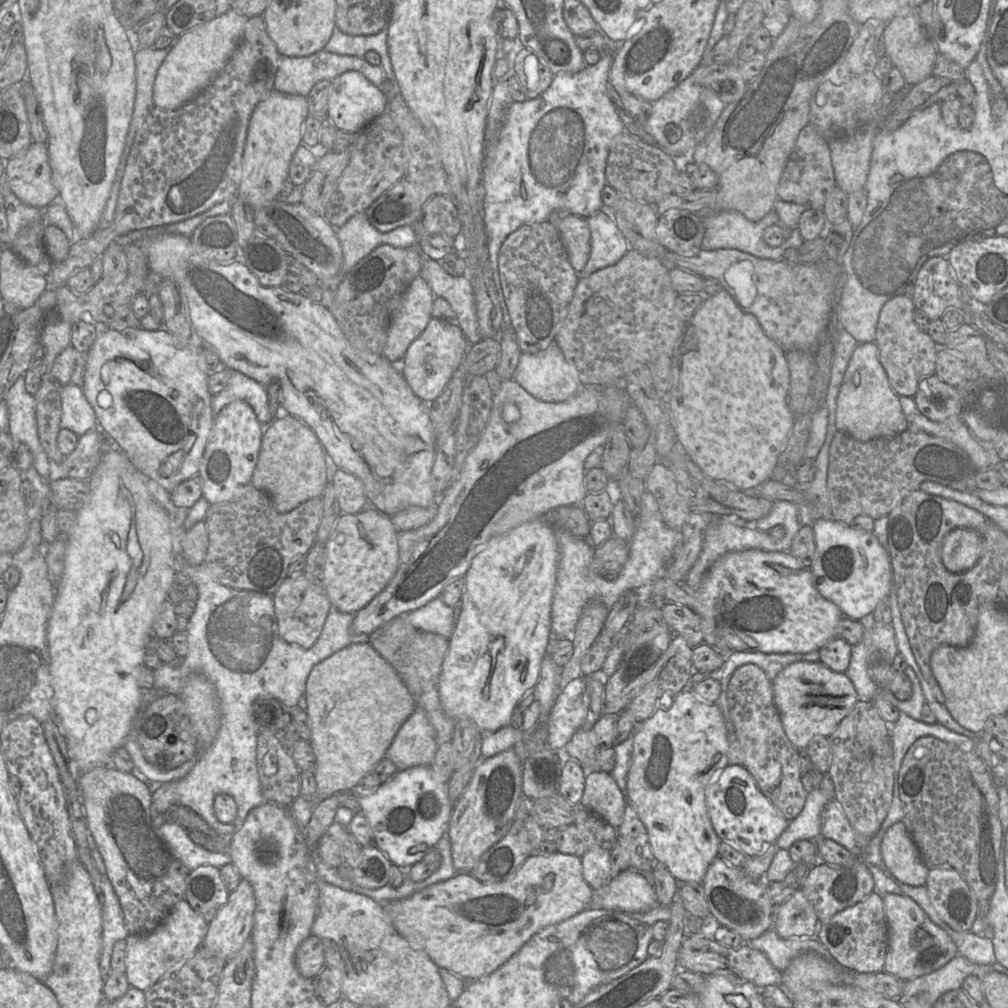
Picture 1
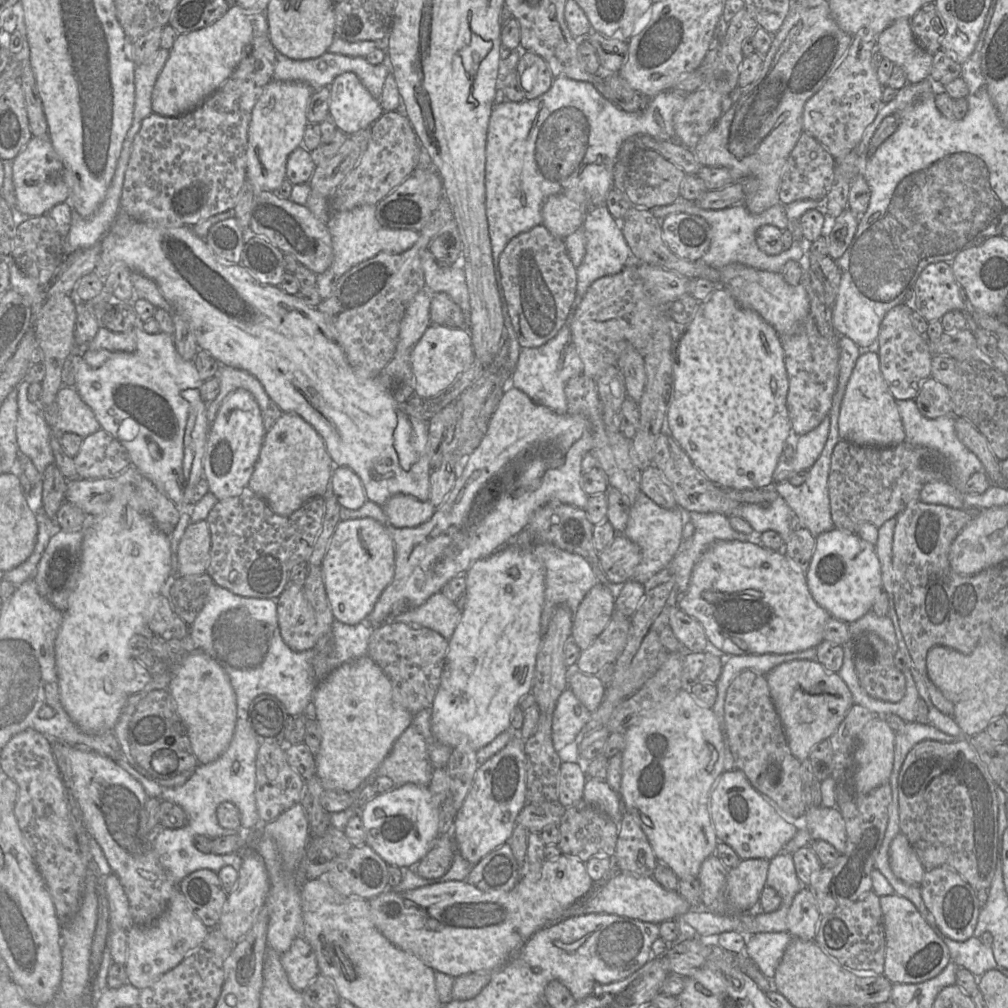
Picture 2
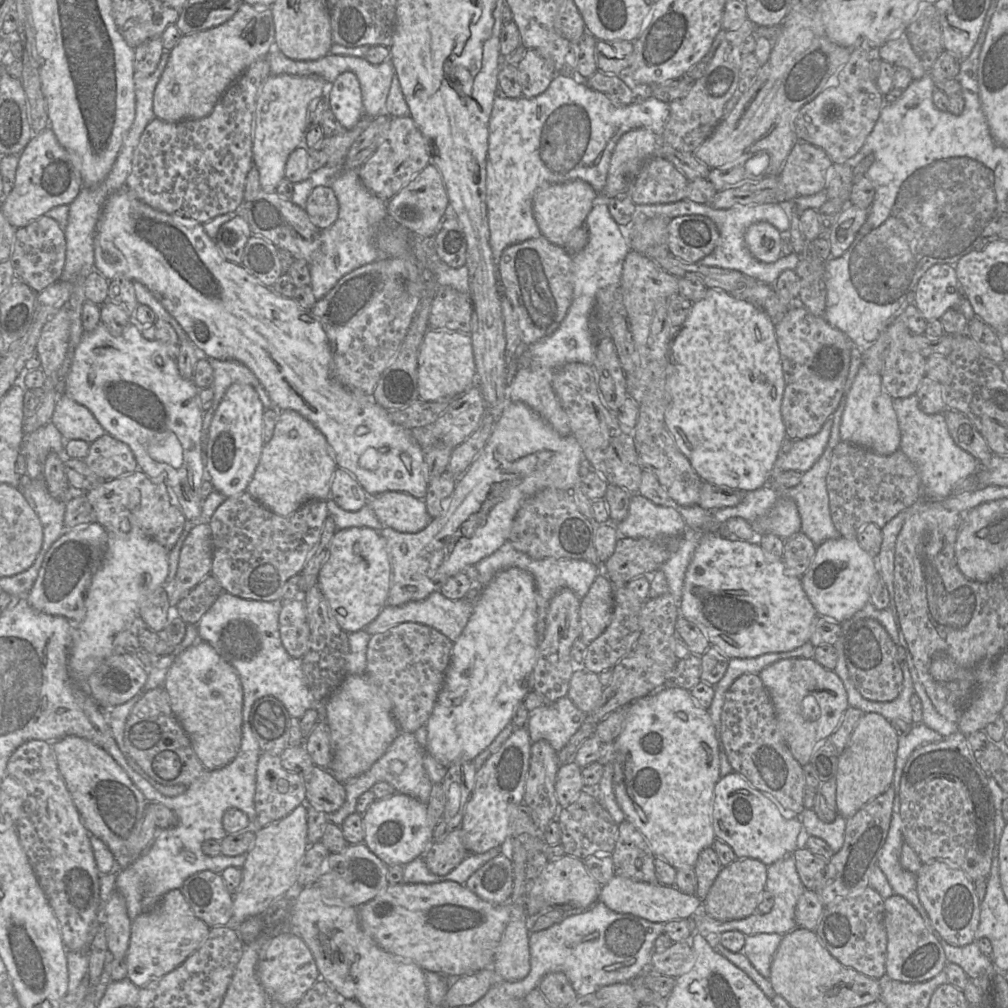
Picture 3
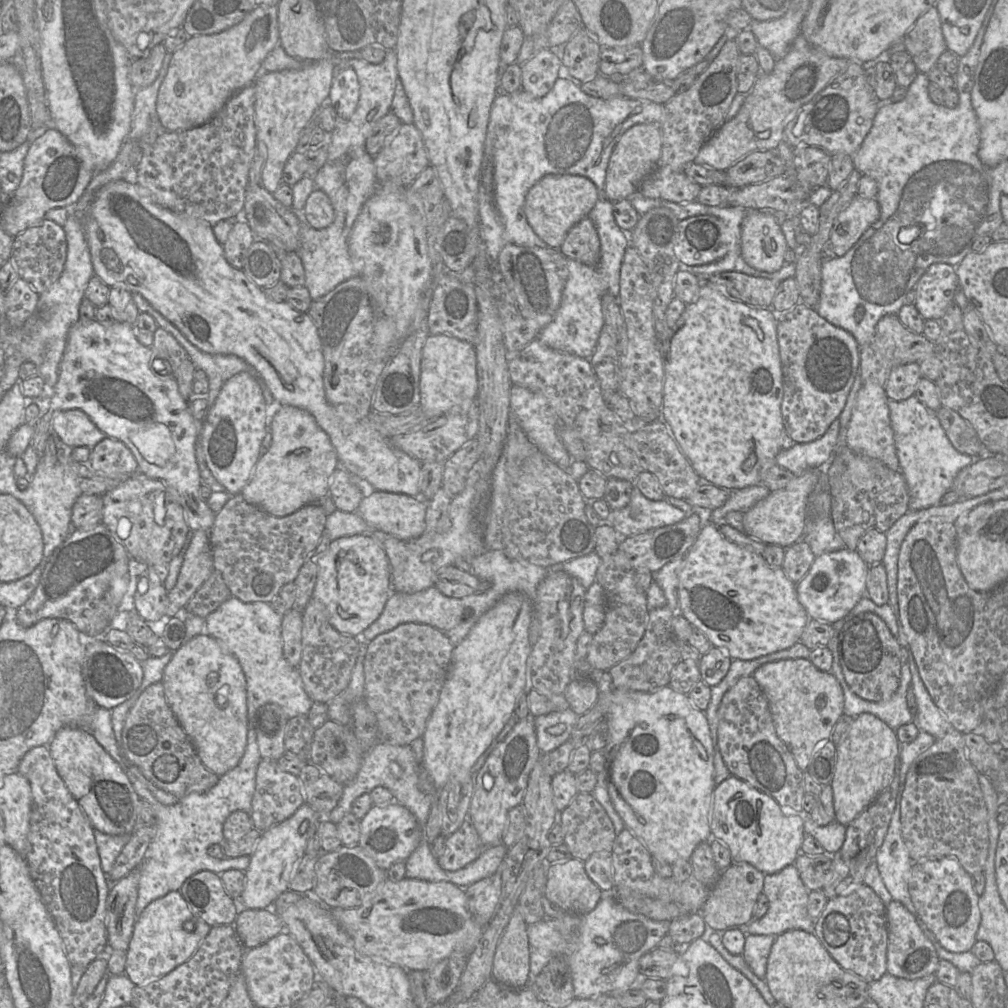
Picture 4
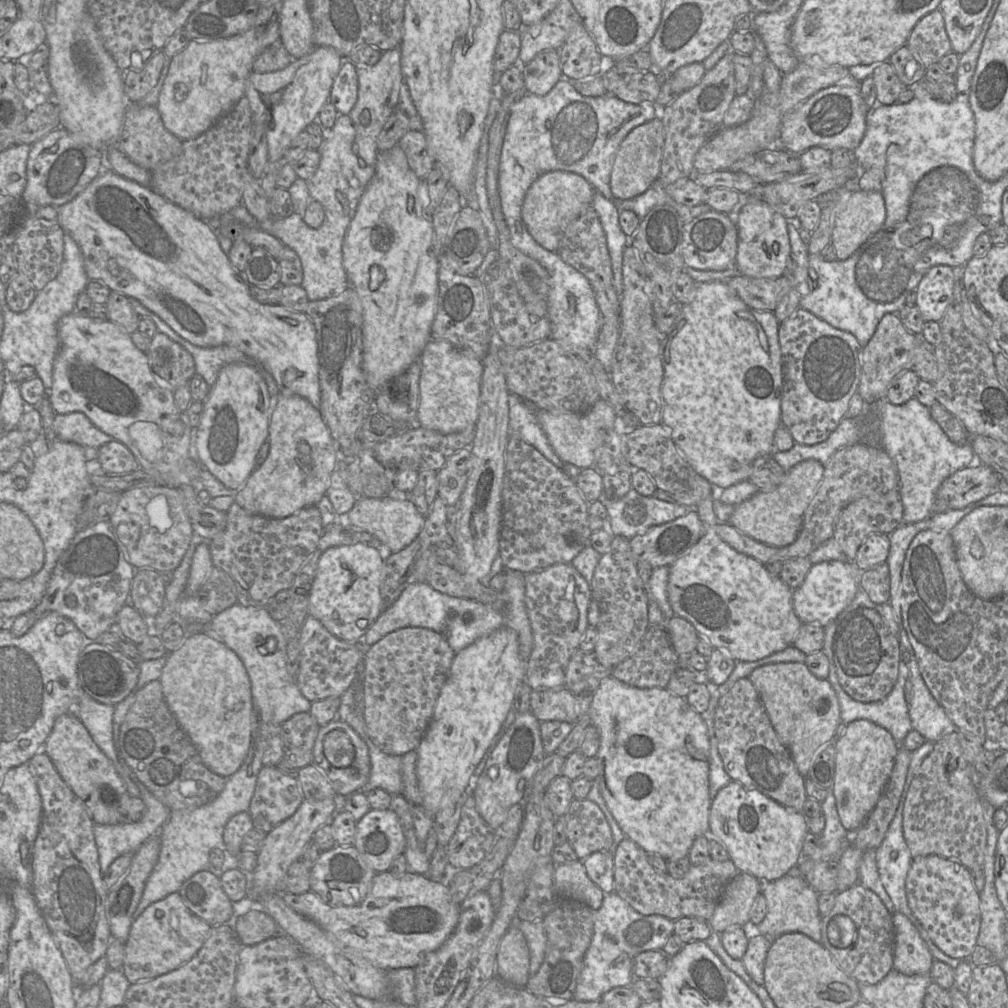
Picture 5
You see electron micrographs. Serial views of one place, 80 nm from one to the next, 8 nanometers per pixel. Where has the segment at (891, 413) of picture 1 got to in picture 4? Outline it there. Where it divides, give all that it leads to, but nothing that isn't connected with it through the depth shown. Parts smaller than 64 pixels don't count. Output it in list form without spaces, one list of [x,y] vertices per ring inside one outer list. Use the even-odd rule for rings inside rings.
[[[863,382],[852,409],[845,445],[855,453],[880,460],[891,470],[900,469],[890,421],[888,397],[883,386],[875,382]]]

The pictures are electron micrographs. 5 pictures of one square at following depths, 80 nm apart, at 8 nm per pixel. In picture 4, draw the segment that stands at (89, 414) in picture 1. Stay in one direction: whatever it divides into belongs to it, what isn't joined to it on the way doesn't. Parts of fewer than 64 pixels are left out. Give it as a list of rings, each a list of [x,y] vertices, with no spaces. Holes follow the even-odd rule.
[[[81,409],[60,410],[53,413],[51,424],[64,445],[93,448],[107,437]]]

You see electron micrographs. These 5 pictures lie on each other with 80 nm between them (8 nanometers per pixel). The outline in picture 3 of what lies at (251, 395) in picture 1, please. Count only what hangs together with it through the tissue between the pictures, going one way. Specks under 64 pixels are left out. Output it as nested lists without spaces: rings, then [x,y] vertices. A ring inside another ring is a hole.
[[[208,358],[209,363],[214,372],[214,380],[212,387],[214,391],[213,403],[211,407],[204,413],[201,440],[203,440],[202,449],[207,453],[209,427],[221,399],[225,392],[232,384],[248,384],[252,386],[258,393],[259,398],[263,404],[263,409],[271,406],[273,403],[266,390],[260,384],[260,381],[255,374],[244,364],[234,360],[219,360],[215,358]]]

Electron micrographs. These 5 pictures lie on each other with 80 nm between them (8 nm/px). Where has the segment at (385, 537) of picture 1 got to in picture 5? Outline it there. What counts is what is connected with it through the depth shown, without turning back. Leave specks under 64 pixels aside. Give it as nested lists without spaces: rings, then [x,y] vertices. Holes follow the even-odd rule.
[[[361,542],[326,549],[318,560],[308,615],[318,619],[337,638],[351,643],[361,642],[382,613],[380,587],[385,570],[384,559],[381,548]]]

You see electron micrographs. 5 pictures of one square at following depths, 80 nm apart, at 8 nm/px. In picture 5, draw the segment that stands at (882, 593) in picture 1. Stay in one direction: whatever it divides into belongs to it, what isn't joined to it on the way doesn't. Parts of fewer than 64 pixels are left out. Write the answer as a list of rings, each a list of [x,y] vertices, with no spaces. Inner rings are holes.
[[[826,561],[811,566],[802,584],[793,590],[793,608],[803,623],[826,627],[845,611],[859,589],[861,574],[852,561]]]

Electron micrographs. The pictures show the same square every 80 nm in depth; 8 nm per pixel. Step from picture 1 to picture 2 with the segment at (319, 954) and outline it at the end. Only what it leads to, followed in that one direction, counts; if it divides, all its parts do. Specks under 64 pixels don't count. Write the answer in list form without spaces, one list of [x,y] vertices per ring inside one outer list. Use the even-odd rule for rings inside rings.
[[[303,936],[293,940],[290,948],[281,955],[281,963],[290,985],[299,992],[303,992],[320,973],[315,951]]]

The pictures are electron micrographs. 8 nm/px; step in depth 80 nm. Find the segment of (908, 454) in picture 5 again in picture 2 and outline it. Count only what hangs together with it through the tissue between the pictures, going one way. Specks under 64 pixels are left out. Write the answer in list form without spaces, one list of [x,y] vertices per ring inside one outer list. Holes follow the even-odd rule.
[[[914,399],[896,400],[896,403],[905,431],[905,441],[915,446],[935,448],[941,452],[950,461],[951,476],[949,482],[957,490],[961,491],[971,475],[984,470],[978,457],[958,439],[954,428],[955,416],[944,415],[936,419],[928,419],[919,412]]]

